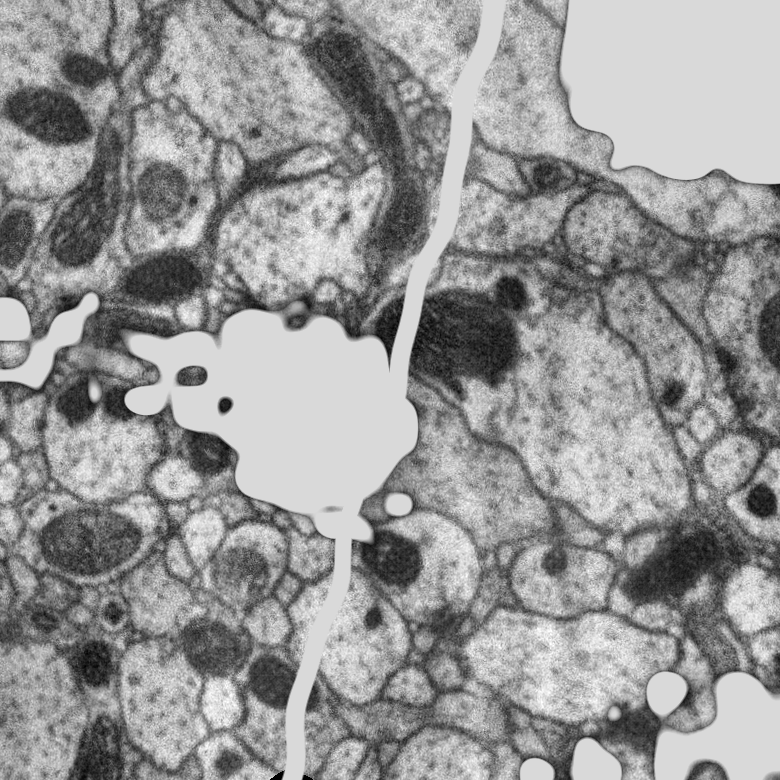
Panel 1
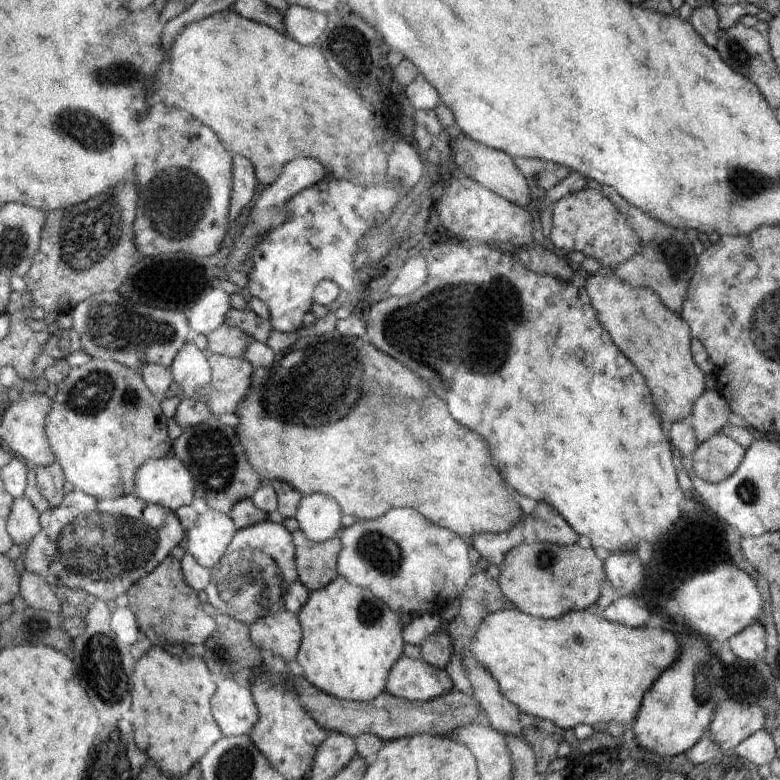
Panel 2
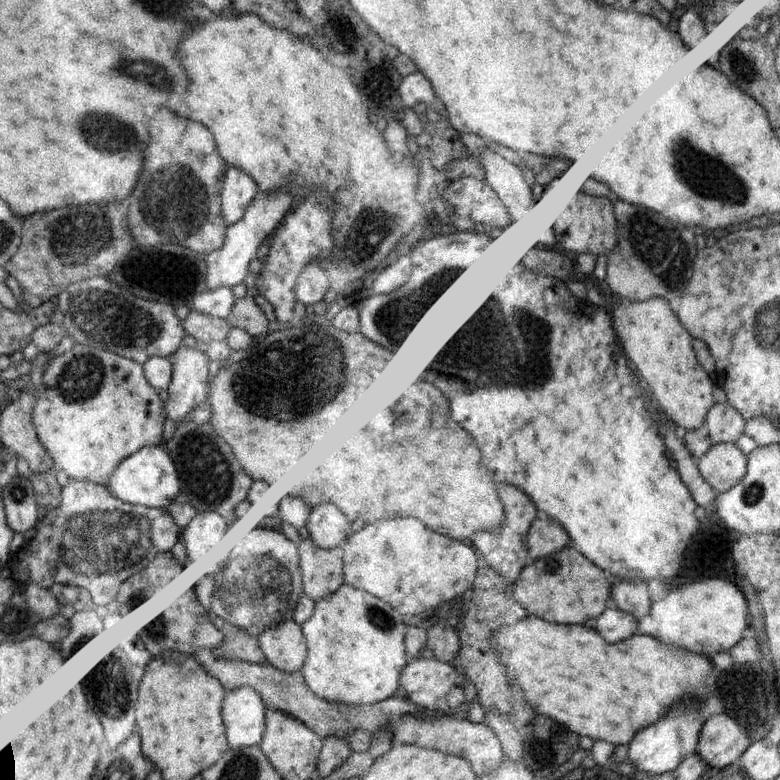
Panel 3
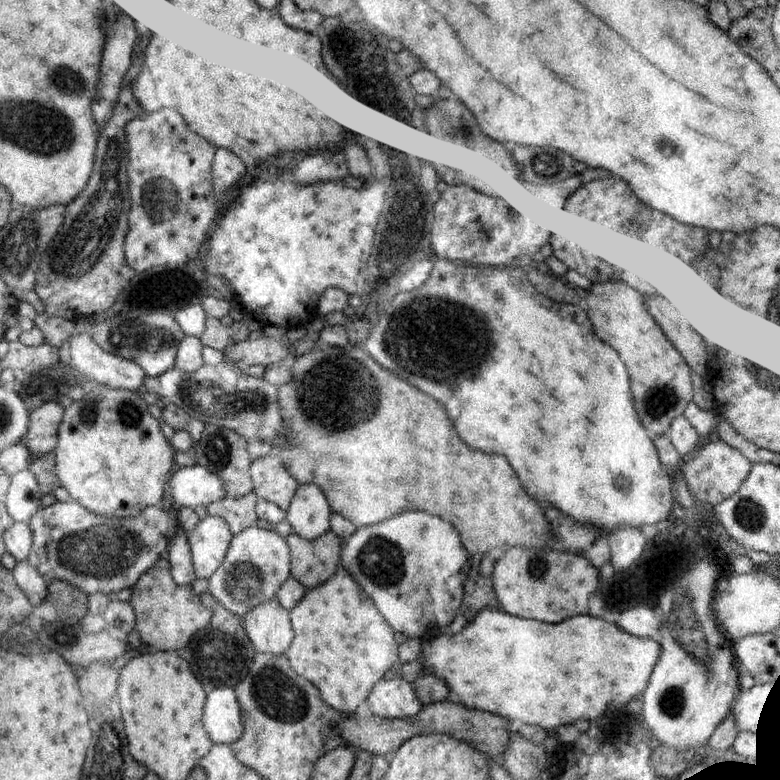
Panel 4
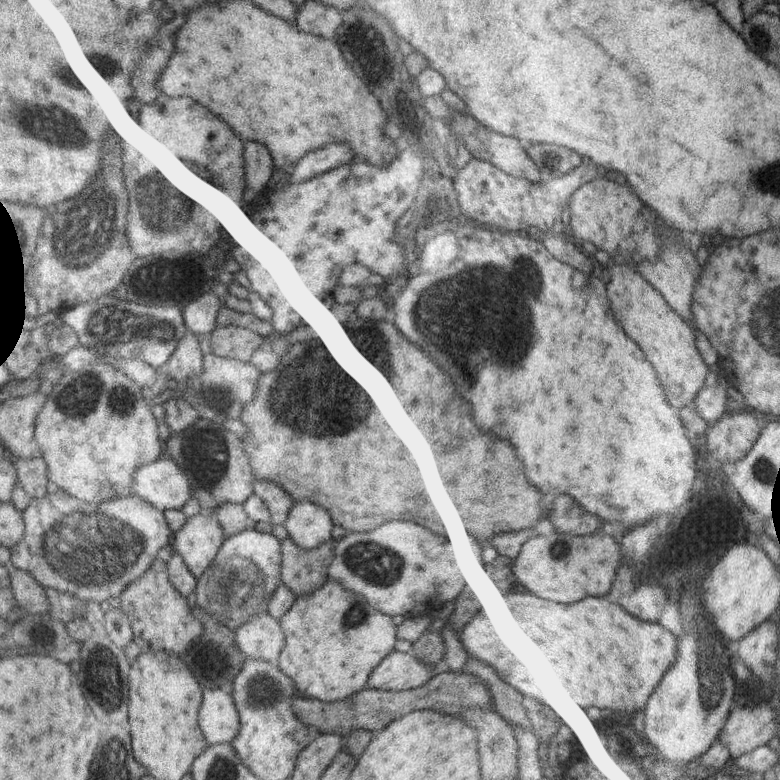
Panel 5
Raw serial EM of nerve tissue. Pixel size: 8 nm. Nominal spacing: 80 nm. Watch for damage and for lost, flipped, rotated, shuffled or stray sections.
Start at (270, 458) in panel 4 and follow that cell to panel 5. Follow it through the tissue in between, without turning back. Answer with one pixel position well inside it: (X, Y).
(280, 503)

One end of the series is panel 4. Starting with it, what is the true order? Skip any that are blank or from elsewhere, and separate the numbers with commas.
4, 1, 5, 2, 3

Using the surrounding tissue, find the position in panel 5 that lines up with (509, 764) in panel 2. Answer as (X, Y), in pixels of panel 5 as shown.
(509, 743)

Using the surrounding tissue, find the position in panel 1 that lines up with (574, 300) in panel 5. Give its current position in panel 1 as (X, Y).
(564, 314)

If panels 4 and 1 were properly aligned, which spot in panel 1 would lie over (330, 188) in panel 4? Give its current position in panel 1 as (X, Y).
(327, 176)

